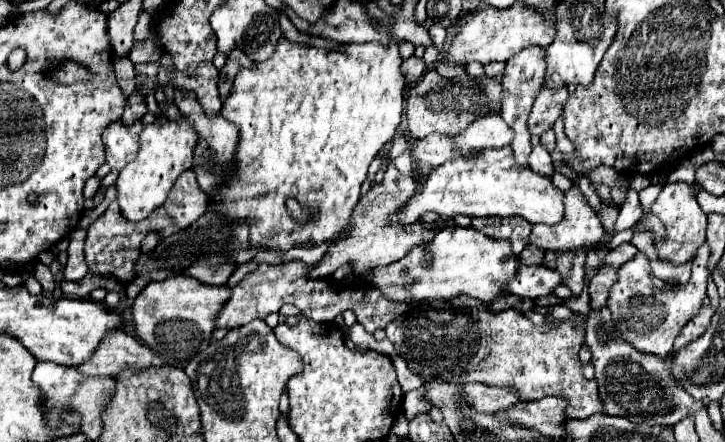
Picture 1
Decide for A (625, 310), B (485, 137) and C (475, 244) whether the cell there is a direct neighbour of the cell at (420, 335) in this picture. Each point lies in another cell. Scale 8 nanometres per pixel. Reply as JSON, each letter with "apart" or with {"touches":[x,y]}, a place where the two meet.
{"A":"apart","B":"apart","C":{"touches":[451,298]}}

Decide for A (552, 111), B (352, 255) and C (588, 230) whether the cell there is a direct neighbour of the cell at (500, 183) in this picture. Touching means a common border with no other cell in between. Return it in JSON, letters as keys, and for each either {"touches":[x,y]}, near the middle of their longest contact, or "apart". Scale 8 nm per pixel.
{"A":"apart","B":{"touches":[401,209]},"C":{"touches":[563,217]}}

